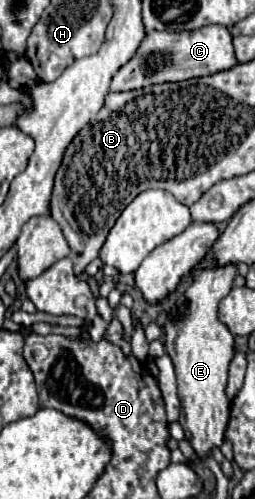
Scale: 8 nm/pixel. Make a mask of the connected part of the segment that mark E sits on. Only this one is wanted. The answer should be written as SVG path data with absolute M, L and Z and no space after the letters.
M213 267L201 271L201 275L197 275L185 289L183 297L175 301L163 325L165 351L171 357L177 375L177 395L181 401L179 425L199 459L207 459L215 447L223 445L223 435L229 423L229 397L225 387L227 369L235 349L233 335L217 317L217 305L231 291L235 273L235 267Z

